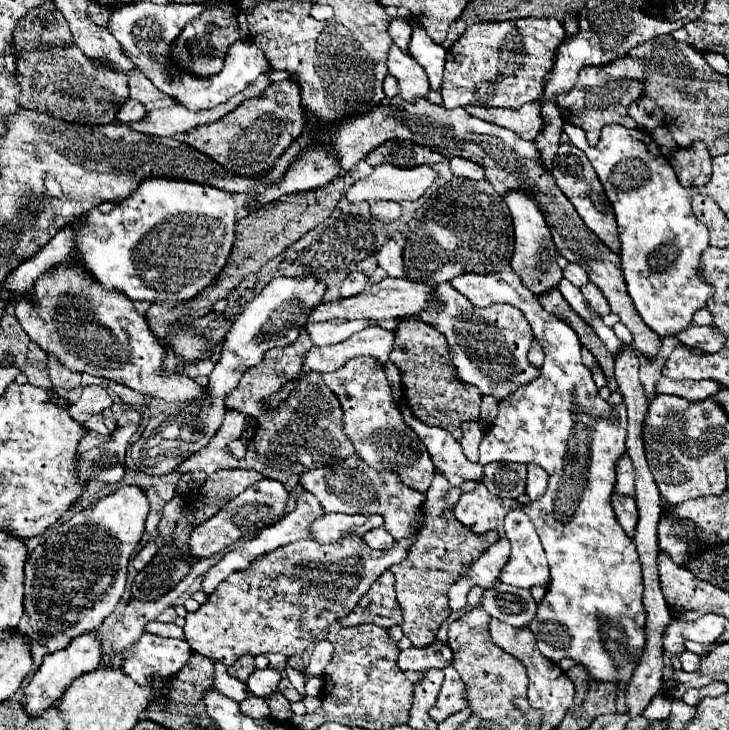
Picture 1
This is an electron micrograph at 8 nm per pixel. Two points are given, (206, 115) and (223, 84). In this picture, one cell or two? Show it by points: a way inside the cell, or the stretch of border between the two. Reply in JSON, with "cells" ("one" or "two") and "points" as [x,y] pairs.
{"cells":"two","points":[[175,102],[186,105],[192,111],[211,109],[225,103],[234,95],[249,87],[250,83],[254,83],[262,73],[267,72]]}

